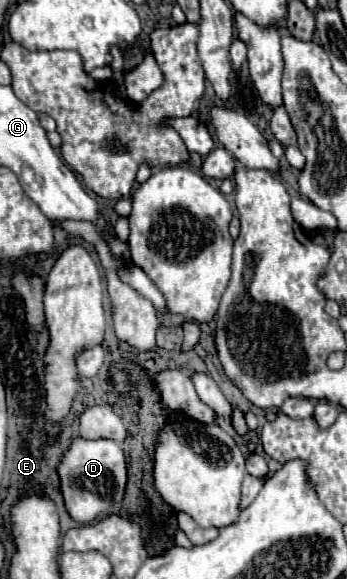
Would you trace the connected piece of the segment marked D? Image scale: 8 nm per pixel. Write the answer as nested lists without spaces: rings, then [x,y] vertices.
[[[72,439],[70,447],[58,461],[60,491],[68,515],[78,525],[90,525],[102,517],[114,513],[124,499],[126,489],[126,461],[122,445],[110,439]]]

